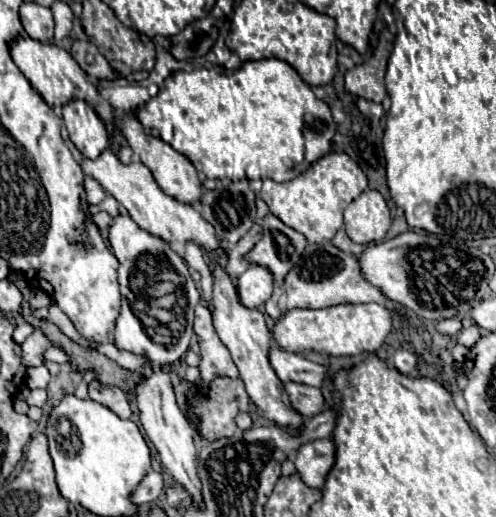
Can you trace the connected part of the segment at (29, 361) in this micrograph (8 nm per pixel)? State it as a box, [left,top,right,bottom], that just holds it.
[22,330,52,368]

